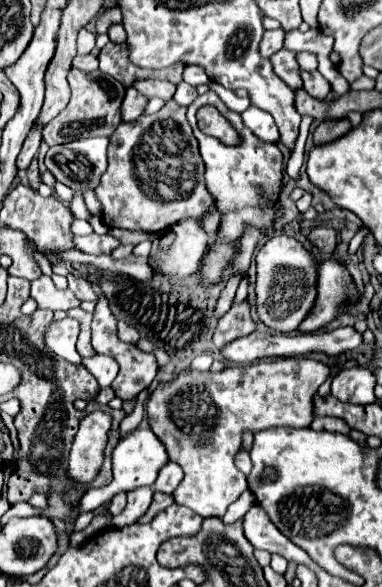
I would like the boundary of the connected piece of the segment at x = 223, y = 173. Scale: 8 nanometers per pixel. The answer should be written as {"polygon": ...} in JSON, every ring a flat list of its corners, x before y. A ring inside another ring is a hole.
{"polygon":[[207,92,203,96,197,96,197,100,189,106,187,110,187,120,193,128,193,134,199,142,199,150,205,162,205,184,209,194,215,200,215,208,221,214,221,224,219,230,211,242,211,246,205,252,205,258,201,262,201,288,209,290,211,286,219,284,223,280,223,272,229,266,229,260,233,258,237,244,243,236,243,232,247,228,259,228,259,232,265,232,267,228,273,228,275,222,279,218,283,218,283,208,279,204,279,196,281,196,281,188,283,188,283,154,279,150,277,144,269,144,259,140,241,120,241,116,233,110,229,110,223,100,215,94,215,92],[205,104,213,104,215,108,219,108,219,112,233,122,235,128,239,128,239,134,243,138,243,142,235,148,229,148,225,144,221,144,217,138,213,136,203,136,203,132,197,128,197,120,195,114,201,106],[263,192,267,192,267,200,259,200,259,196,263,196]]}

